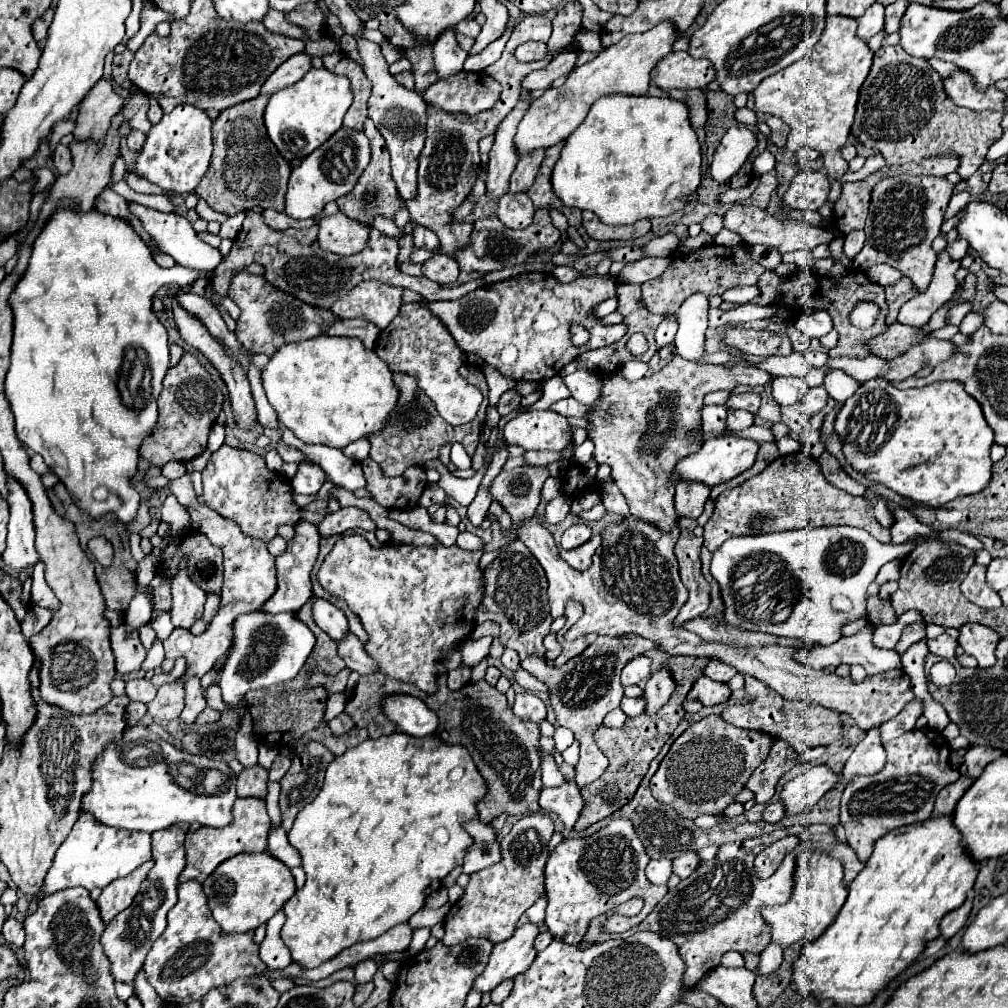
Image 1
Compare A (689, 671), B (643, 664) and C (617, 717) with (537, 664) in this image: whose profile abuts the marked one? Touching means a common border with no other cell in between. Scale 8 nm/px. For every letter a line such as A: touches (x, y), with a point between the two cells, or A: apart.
A: touches (603, 754)
B: touches (626, 664)
C: touches (607, 713)

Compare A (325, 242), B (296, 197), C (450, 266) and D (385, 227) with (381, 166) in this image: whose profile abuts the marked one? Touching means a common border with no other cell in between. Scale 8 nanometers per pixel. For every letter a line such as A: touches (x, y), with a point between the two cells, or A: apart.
A: touches (354, 219)
B: touches (365, 167)
C: apart
D: touches (380, 215)

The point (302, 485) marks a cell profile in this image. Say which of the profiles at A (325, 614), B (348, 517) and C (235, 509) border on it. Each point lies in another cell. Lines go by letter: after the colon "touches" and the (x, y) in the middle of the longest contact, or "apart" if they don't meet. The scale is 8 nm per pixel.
A: apart
B: apart
C: touches (291, 486)

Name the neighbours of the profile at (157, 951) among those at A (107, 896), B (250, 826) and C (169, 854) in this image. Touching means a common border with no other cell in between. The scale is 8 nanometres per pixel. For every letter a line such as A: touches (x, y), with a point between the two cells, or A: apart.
A: apart
B: touches (190, 880)
C: touches (165, 927)

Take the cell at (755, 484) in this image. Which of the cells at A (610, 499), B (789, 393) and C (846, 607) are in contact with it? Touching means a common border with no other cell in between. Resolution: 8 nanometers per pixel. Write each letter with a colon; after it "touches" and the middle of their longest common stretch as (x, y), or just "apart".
A: apart
B: apart
C: touches (806, 528)

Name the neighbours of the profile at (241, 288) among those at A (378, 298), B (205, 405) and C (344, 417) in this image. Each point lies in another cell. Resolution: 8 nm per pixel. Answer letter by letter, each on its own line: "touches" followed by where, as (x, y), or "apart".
A: touches (334, 313)
B: apart
C: touches (297, 341)

